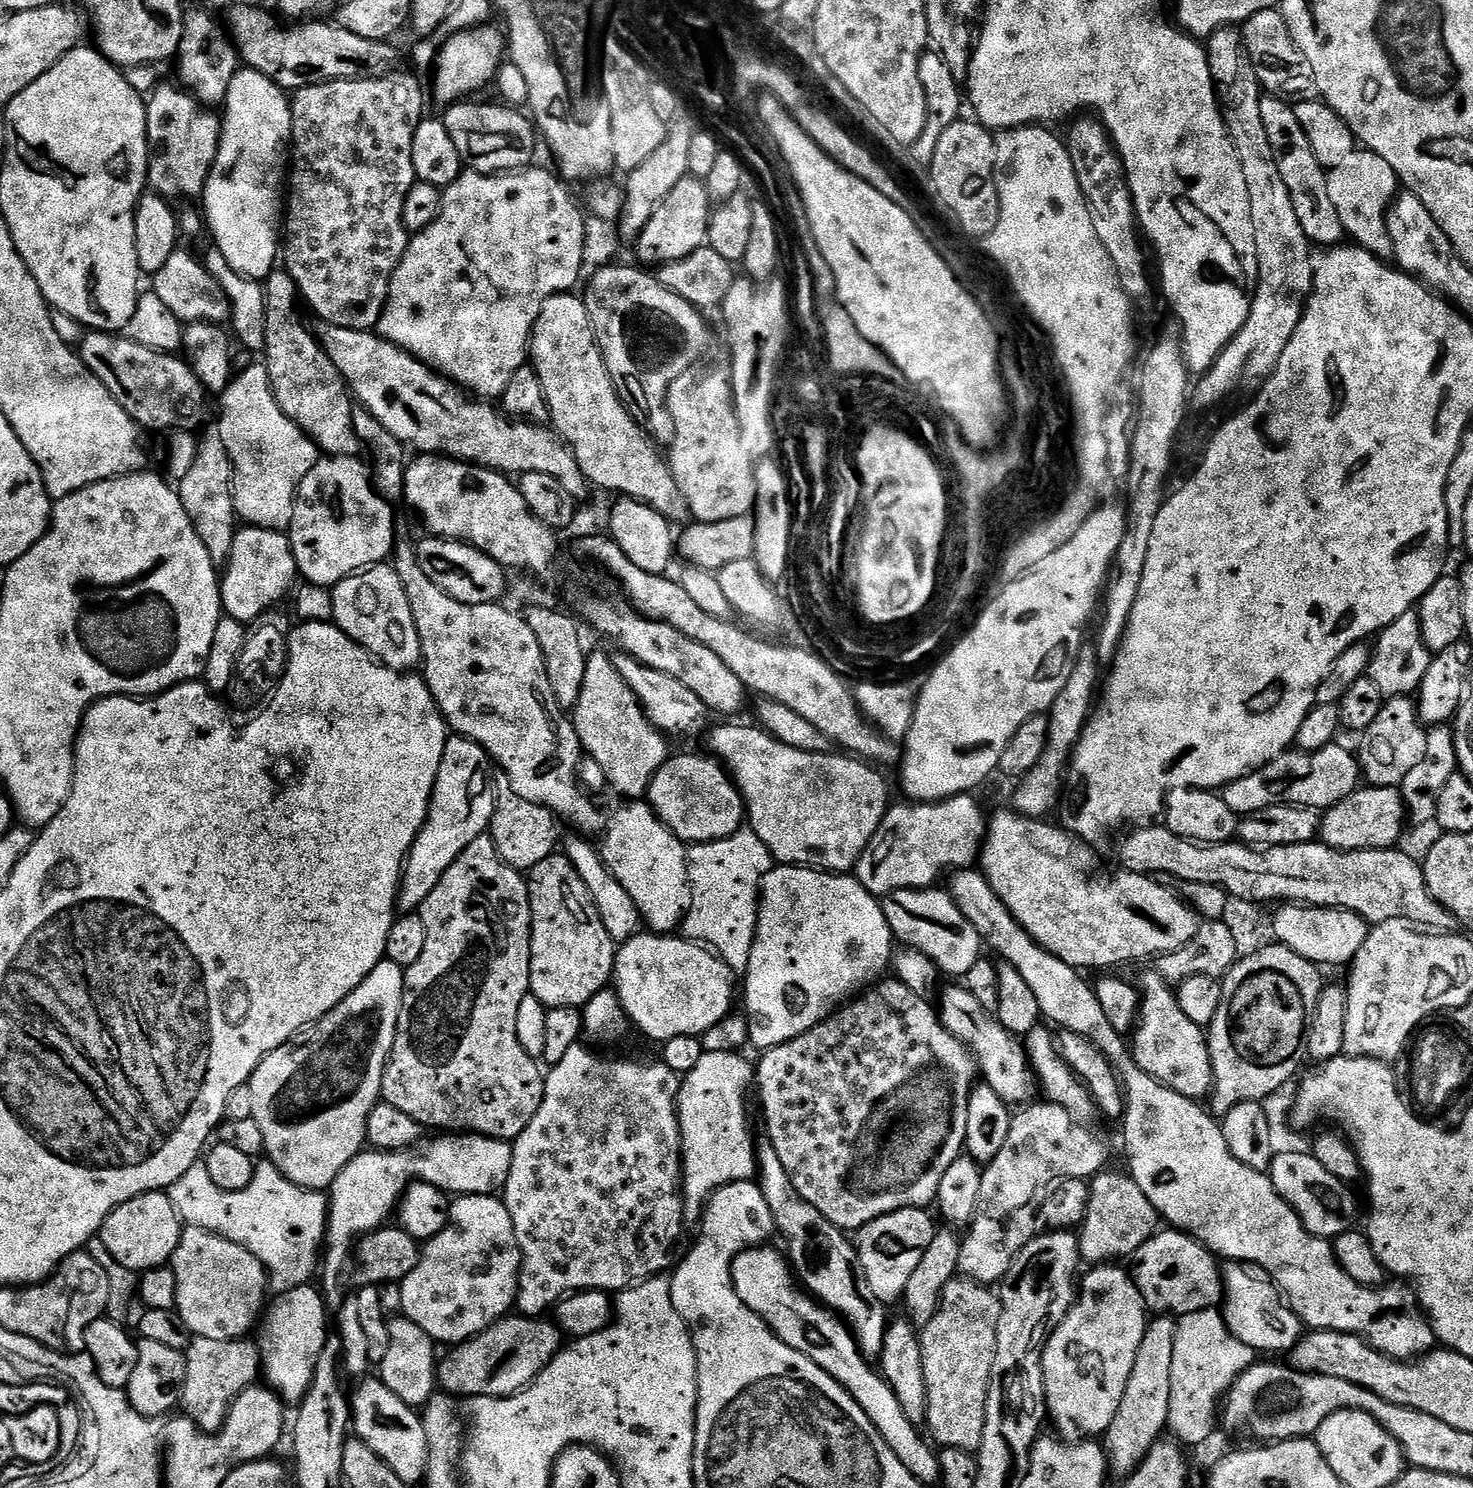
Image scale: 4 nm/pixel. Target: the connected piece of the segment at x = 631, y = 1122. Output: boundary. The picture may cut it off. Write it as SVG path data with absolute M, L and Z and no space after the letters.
M581 1042L570 1046L570 1050L566 1052L562 1062L551 1065L547 1069L544 1078L544 1097L542 1098L542 1106L538 1106L538 1114L534 1114L534 1118L530 1118L530 1126L526 1126L526 1130L522 1130L522 1134L512 1144L512 1161L510 1162L510 1174L506 1178L502 1189L502 1199L506 1210L510 1212L510 1218L514 1224L514 1238L518 1242L518 1250L520 1251L520 1285L518 1286L518 1294L516 1295L516 1308L519 1315L540 1318L545 1315L547 1310L555 1309L556 1305L564 1299L565 1296L571 1296L577 1290L599 1290L609 1294L619 1294L626 1288L634 1288L637 1284L641 1284L644 1280L650 1280L653 1276L659 1276L667 1273L673 1267L672 1251L676 1248L676 1243L680 1240L680 1235L684 1232L684 1224L686 1225L686 1217L684 1215L684 1197L682 1195L682 1141L680 1139L680 1118L678 1115L678 1093L682 1083L681 1077L676 1074L670 1066L663 1062L657 1064L643 1064L640 1060L615 1060L612 1056L599 1056L596 1052L591 1052L586 1046L587 1043Z

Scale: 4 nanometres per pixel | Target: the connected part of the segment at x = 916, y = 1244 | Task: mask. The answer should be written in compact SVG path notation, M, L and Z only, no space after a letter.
M907 1208L886 1214L855 1233L854 1240L860 1253L860 1265L866 1274L866 1282L870 1282L870 1290L874 1290L874 1298L878 1298L885 1306L903 1301L906 1282L914 1275L914 1270L922 1262L922 1254L930 1250L930 1242L934 1242L938 1226L928 1217L929 1213L922 1208Z

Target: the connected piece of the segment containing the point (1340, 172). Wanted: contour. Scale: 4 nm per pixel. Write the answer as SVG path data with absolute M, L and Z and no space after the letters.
M1367 150L1352 152L1344 162L1328 172L1330 202L1334 202L1334 210L1338 210L1338 218L1345 233L1351 239L1353 236L1356 239L1353 241L1359 247L1381 258L1392 256L1392 244L1388 240L1386 227L1386 209L1397 192L1398 181L1394 170L1390 170L1390 162Z

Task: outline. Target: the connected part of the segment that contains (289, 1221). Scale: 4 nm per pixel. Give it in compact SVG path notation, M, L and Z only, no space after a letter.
M197 1162L166 1189L166 1195L185 1225L194 1228L204 1228L207 1232L218 1234L254 1254L258 1262L264 1264L264 1271L270 1277L270 1288L279 1294L294 1290L295 1287L307 1285L311 1276L318 1272L318 1255L322 1250L324 1233L328 1229L328 1196L315 1188L303 1188L292 1184L283 1176L268 1166L257 1167L254 1178L246 1190L222 1190L214 1186L214 1178L210 1178L210 1170L202 1162Z

